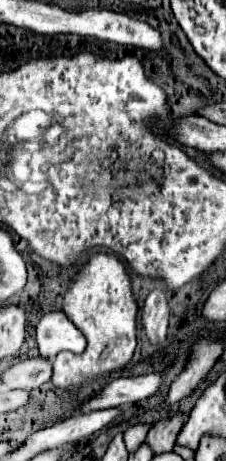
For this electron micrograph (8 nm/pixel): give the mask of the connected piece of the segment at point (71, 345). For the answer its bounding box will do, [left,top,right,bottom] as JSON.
[37,311,87,359]

